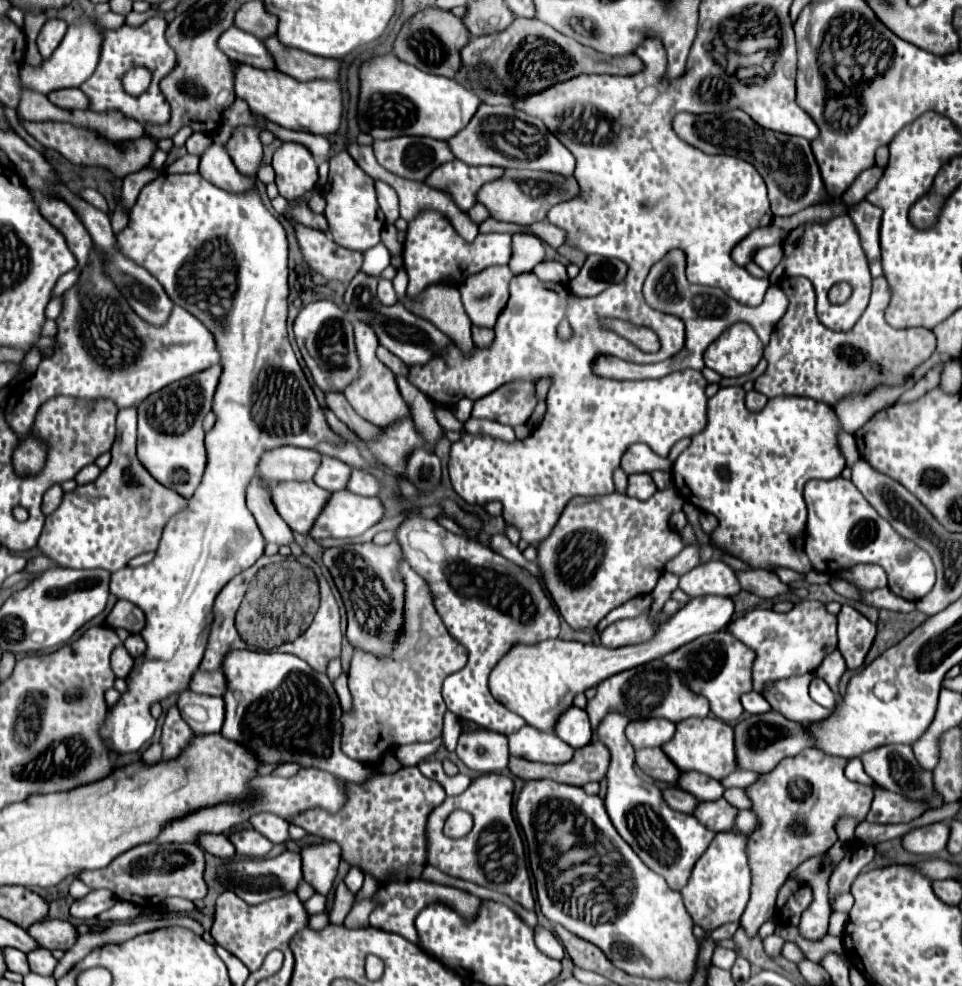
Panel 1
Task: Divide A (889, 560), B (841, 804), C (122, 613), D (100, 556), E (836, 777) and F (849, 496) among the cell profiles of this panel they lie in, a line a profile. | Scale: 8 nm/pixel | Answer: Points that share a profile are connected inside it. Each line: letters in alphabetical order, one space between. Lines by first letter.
A F
B E
C
D

